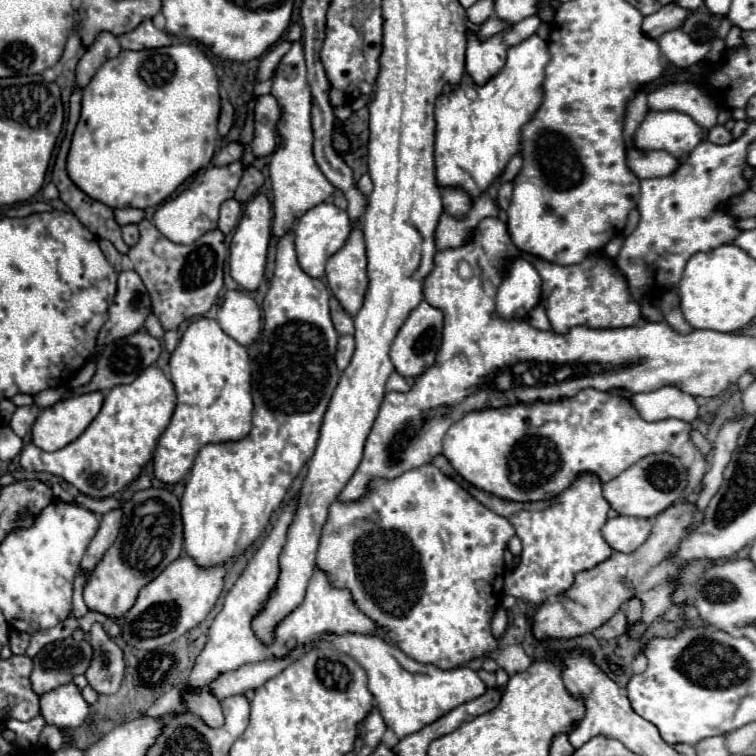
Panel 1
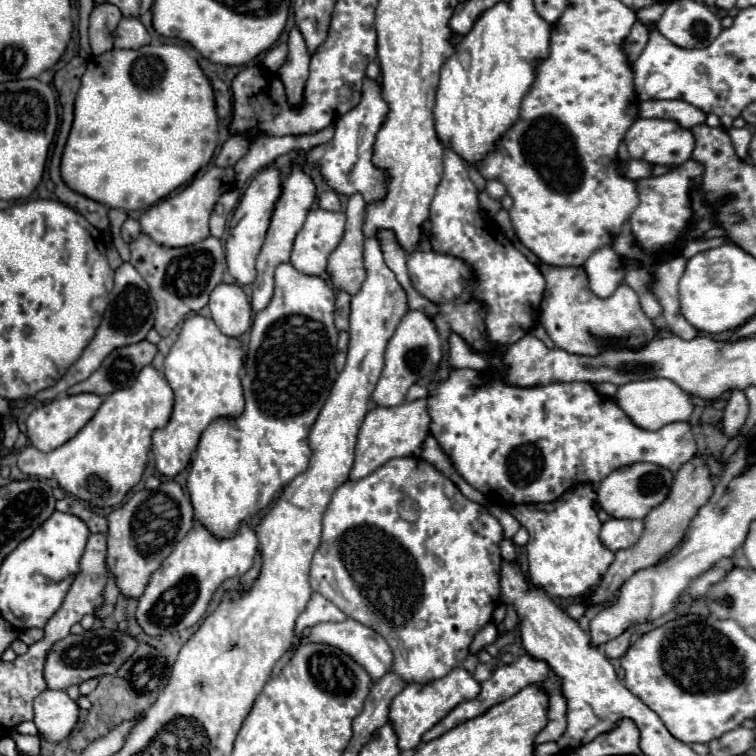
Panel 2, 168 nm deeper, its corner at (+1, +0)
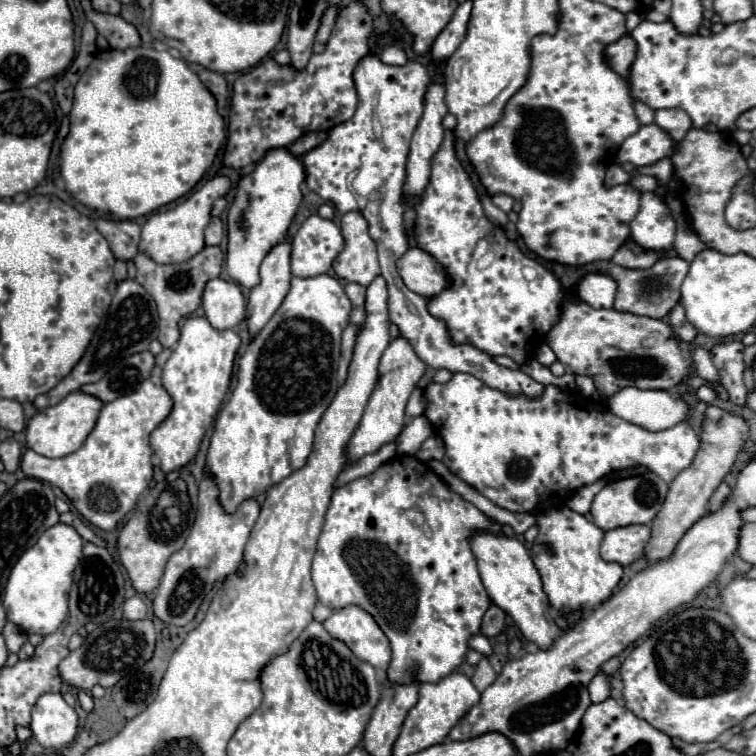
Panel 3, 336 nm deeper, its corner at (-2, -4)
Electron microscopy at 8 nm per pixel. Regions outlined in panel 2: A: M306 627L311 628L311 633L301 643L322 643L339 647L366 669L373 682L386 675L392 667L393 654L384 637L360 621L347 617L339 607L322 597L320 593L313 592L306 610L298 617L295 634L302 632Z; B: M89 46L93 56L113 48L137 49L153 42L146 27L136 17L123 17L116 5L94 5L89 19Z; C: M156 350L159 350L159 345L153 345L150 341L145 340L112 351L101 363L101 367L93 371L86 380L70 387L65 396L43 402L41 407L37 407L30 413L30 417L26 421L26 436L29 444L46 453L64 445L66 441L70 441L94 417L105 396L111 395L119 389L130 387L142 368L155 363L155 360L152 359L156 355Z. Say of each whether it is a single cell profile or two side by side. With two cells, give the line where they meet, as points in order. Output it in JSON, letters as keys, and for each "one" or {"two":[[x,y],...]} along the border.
{"A":{"two":[[347,618],[337,621],[317,622],[310,627]]},"B":{"two":[[123,17],[113,30],[113,47]]},"C":{"two":[[67,394],[92,392],[102,398]]}}

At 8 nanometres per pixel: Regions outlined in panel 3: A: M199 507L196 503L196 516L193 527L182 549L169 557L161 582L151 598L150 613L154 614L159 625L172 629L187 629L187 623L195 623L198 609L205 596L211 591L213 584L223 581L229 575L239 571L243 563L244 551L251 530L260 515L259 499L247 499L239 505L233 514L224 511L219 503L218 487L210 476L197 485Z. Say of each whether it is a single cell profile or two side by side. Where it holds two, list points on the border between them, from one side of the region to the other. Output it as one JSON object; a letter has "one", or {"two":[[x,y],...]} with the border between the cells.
{"A":"one"}

